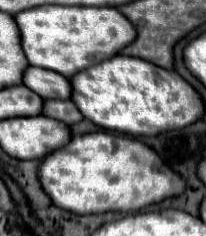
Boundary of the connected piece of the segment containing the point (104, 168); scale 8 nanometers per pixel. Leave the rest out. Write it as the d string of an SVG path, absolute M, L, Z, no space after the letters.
M110 133L76 135L72 141L44 159L40 165L40 183L52 201L72 213L128 213L140 211L164 199L178 197L186 189L186 179L170 169L160 155L138 139Z

